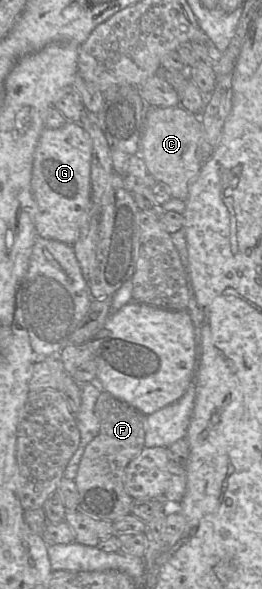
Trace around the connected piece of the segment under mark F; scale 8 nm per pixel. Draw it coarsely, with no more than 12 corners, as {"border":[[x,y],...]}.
{"border":[[104,391],[100,431],[75,478],[79,509],[115,522],[132,512],[128,464],[146,415]]}

